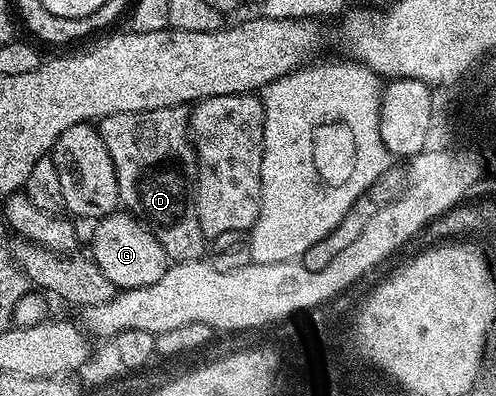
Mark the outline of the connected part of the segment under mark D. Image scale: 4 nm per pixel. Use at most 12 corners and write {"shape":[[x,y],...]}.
{"shape":[[187,106],[96,128],[121,204],[171,262],[203,260]]}

